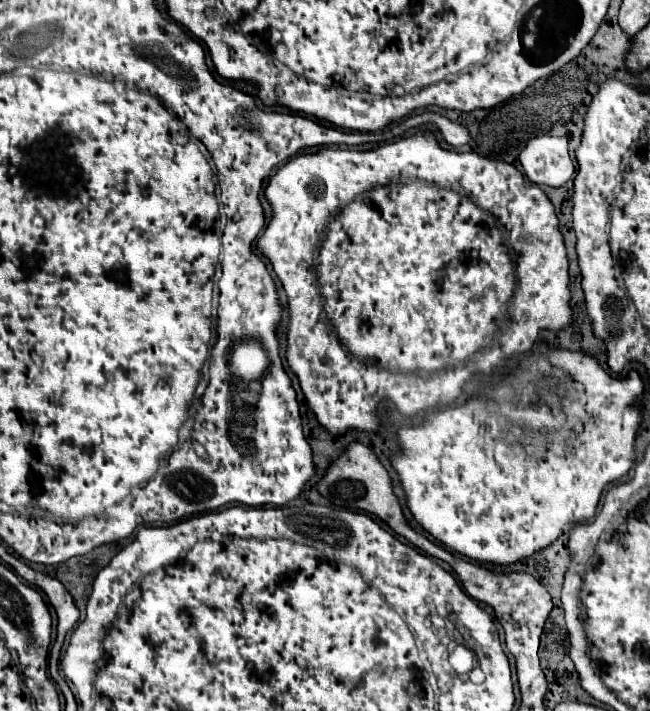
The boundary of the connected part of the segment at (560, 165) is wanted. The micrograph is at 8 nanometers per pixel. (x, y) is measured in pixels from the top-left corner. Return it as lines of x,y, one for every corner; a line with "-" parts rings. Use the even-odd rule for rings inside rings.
536,136
520,154
524,172
532,184
564,186
572,174
574,164
568,154
568,140
556,136

